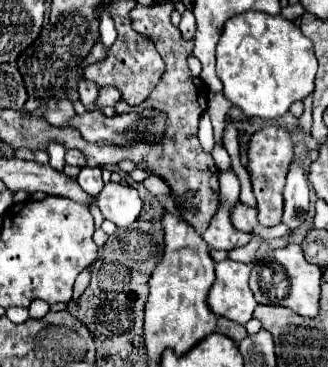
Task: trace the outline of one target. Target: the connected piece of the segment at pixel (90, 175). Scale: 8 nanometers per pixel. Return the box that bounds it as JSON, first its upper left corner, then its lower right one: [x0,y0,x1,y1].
[78,166,104,196]

